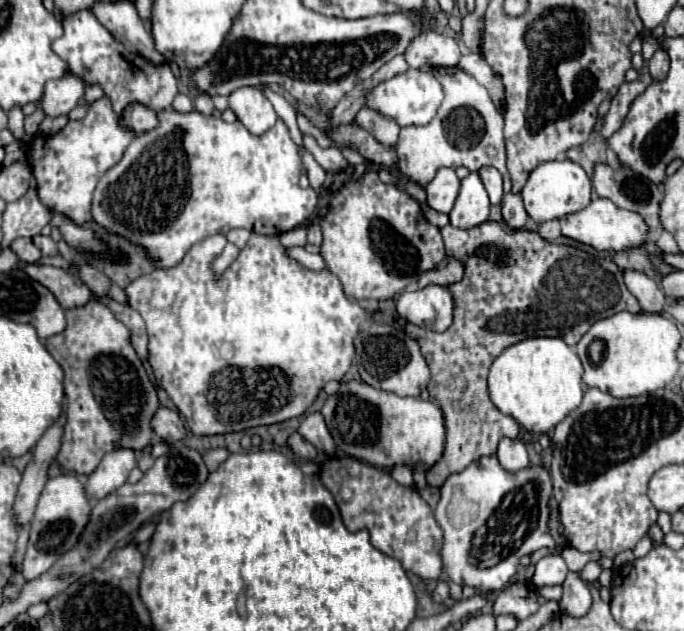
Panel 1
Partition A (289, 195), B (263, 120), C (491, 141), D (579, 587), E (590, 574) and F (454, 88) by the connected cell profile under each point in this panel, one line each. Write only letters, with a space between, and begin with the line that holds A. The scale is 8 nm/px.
A
B
C F
D
E

